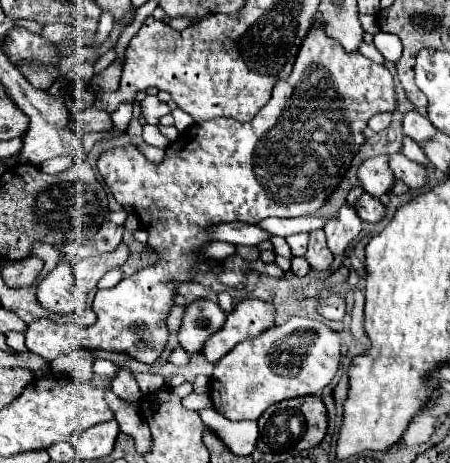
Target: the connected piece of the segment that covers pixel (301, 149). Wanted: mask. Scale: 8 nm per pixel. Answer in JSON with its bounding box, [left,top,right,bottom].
[25,18,397,364]

